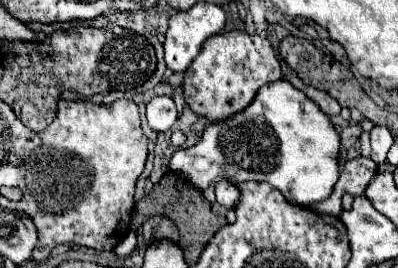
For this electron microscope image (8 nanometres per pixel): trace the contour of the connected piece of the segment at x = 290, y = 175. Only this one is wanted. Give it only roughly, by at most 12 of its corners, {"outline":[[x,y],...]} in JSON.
{"outline":[[286,79],[178,149],[204,191],[264,181],[310,207],[340,177],[340,133]]}

